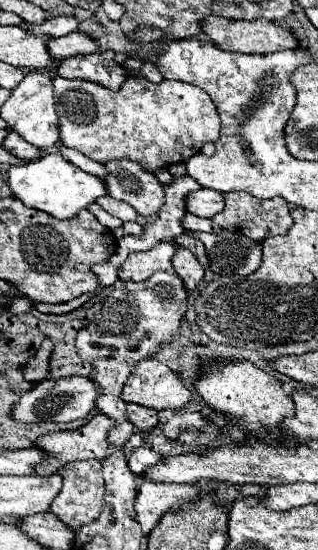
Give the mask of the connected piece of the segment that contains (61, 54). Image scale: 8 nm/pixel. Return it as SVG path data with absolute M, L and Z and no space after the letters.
M75 31L71 35L49 39L47 41L47 49L49 49L51 57L55 57L55 59L67 59L71 55L97 53L97 43L91 37Z

